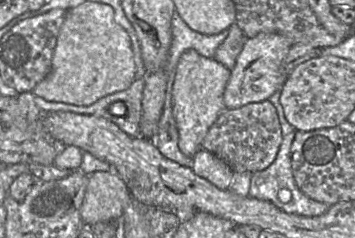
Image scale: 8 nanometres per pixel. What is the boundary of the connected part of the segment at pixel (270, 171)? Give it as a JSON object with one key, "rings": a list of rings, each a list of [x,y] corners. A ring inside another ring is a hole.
{"rings":[[[296,130],[283,136],[278,154],[270,166],[253,173],[247,196],[269,201],[286,213],[308,217],[320,216],[328,210],[329,205],[307,197],[298,188],[292,173],[290,149],[295,137],[295,133]]]}

